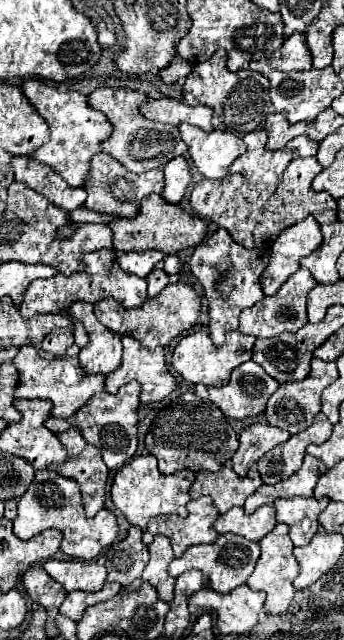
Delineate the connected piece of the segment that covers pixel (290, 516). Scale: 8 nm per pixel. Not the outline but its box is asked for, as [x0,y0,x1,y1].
[274,498,328,546]

